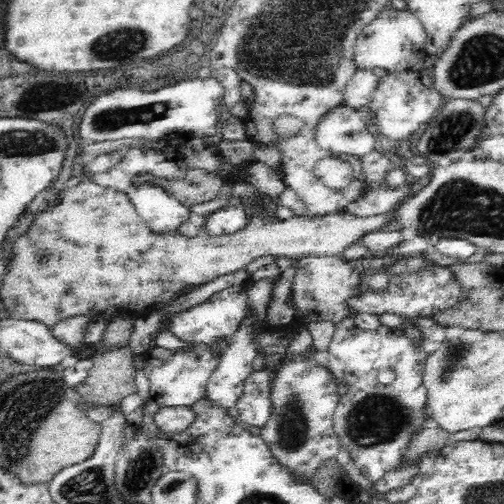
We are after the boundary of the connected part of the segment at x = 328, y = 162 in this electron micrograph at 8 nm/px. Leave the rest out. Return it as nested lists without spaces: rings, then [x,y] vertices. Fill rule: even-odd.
[[[334,157],[320,159],[314,167],[313,173],[330,190],[344,191],[354,182],[352,166],[348,162]]]

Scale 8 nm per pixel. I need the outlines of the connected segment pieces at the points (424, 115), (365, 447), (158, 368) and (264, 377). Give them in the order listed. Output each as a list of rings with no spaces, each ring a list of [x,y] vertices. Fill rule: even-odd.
[[[388,71],[380,77],[378,90],[372,94],[372,100],[367,109],[373,115],[373,120],[382,138],[388,140],[408,139],[410,134],[426,126],[442,107],[443,96],[432,86],[434,76],[429,71]]]
[[[348,315],[335,323],[332,342],[322,355],[339,383],[345,387],[345,394],[341,396],[333,417],[333,430],[341,450],[350,453],[358,472],[374,483],[385,472],[396,470],[400,466],[405,453],[411,448],[412,438],[425,430],[424,426],[430,416],[422,370],[429,354],[422,347],[420,340],[408,335],[402,327],[391,328],[380,323],[374,330],[362,330],[354,323],[354,315]]]
[[[192,343],[192,348],[178,352],[158,346],[147,351],[142,369],[150,382],[150,401],[158,404],[158,407],[190,407],[200,403],[207,397],[207,382],[218,364],[220,354],[217,343]]]
[[[267,370],[252,371],[244,379],[238,402],[234,407],[235,418],[245,427],[258,427],[268,422],[272,405],[270,405],[269,380],[271,372]]]

